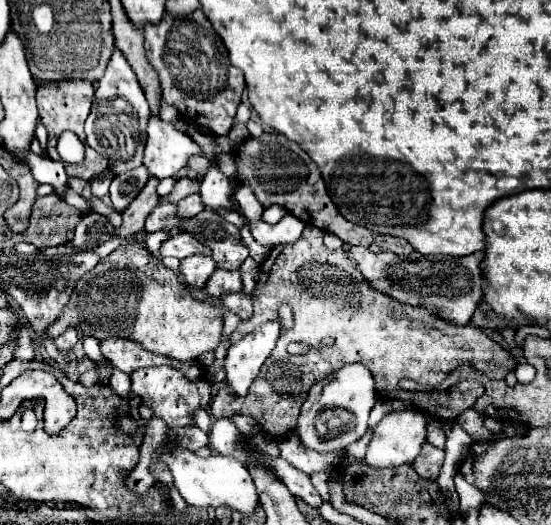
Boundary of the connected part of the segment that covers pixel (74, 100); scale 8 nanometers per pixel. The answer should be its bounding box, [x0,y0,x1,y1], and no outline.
[37,82,95,160]

